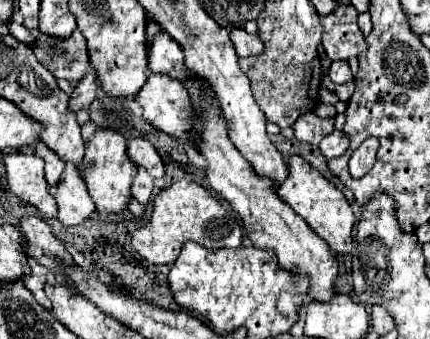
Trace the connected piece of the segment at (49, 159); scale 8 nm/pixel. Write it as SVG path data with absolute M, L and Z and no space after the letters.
M38 142L38 144L36 144L34 154L40 156L40 158L46 162L46 168L44 168L44 172L46 172L46 182L48 182L50 186L56 184L56 180L60 178L60 174L62 174L62 170L64 170L64 162L60 160L60 156L58 156L56 152L52 152L44 142Z

